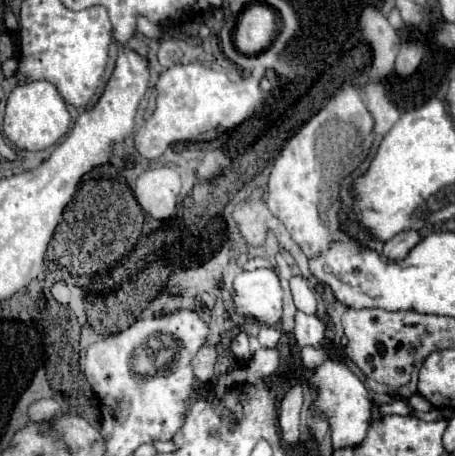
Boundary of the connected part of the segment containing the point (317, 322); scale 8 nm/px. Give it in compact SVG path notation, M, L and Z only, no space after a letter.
M297 311L295 329L293 329L297 345L301 345L301 347L305 347L305 345L321 347L325 343L323 331L325 331L325 325L321 323L321 319L317 315L307 315L303 311Z

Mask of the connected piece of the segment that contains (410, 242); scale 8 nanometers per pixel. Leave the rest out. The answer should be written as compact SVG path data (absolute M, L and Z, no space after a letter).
M419 231L399 233L399 235L395 235L393 239L389 239L389 241L385 243L383 255L385 255L387 259L391 259L391 261L399 261L399 259L403 259L403 257L407 255L407 251L409 251L411 247L415 247L419 241L421 241Z

